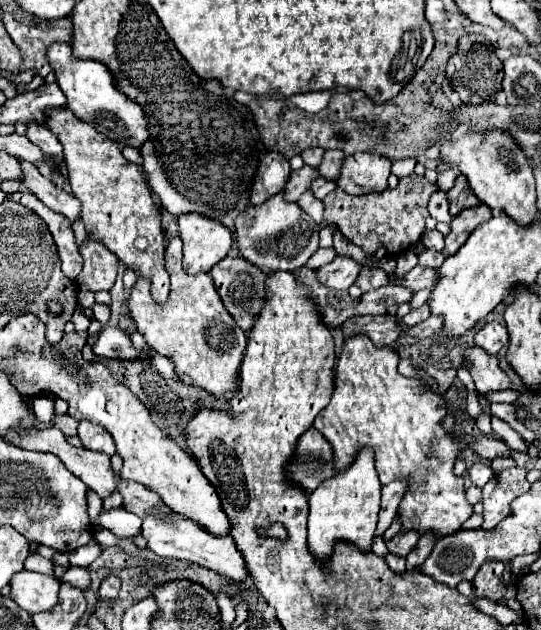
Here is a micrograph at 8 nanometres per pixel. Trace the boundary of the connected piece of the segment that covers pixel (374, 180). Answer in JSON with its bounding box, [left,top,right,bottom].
[336,152,390,194]

